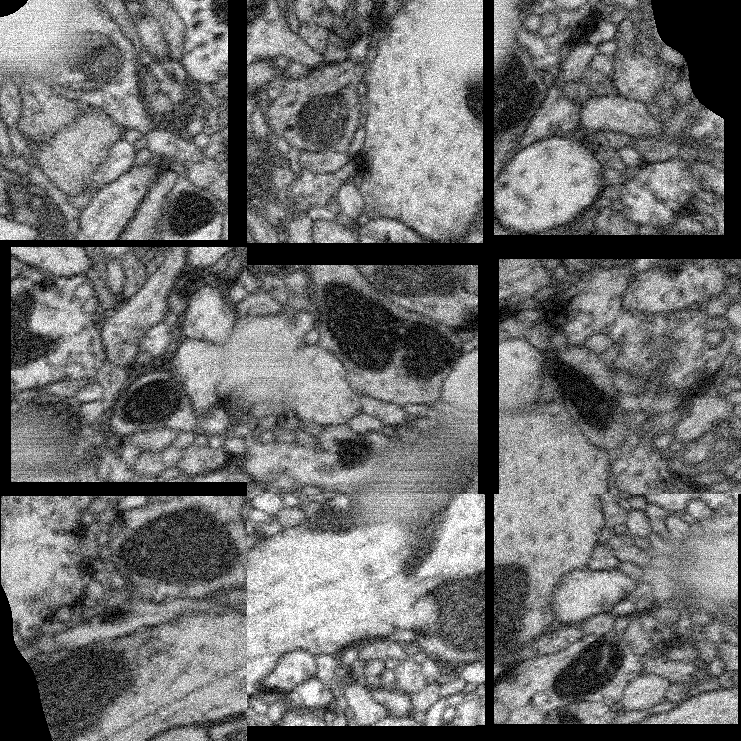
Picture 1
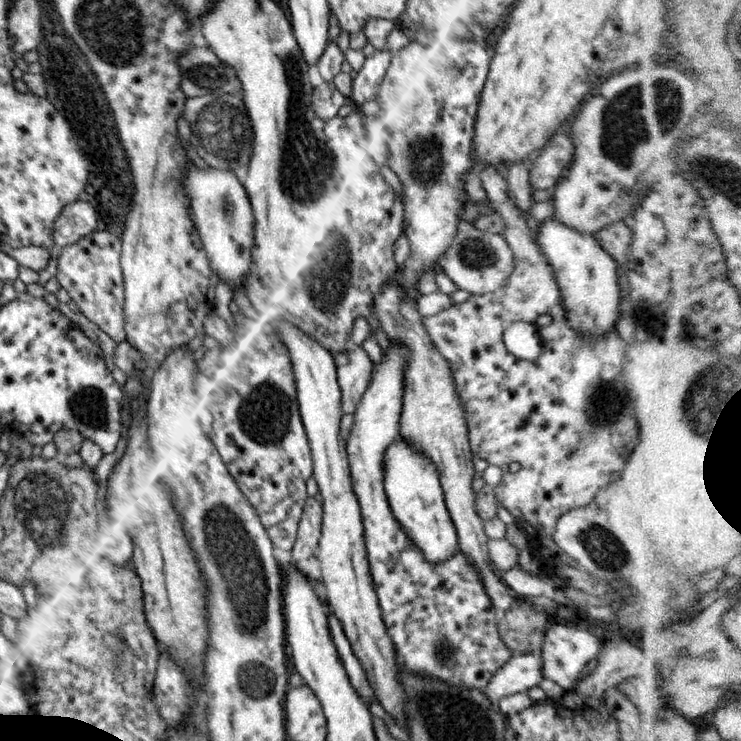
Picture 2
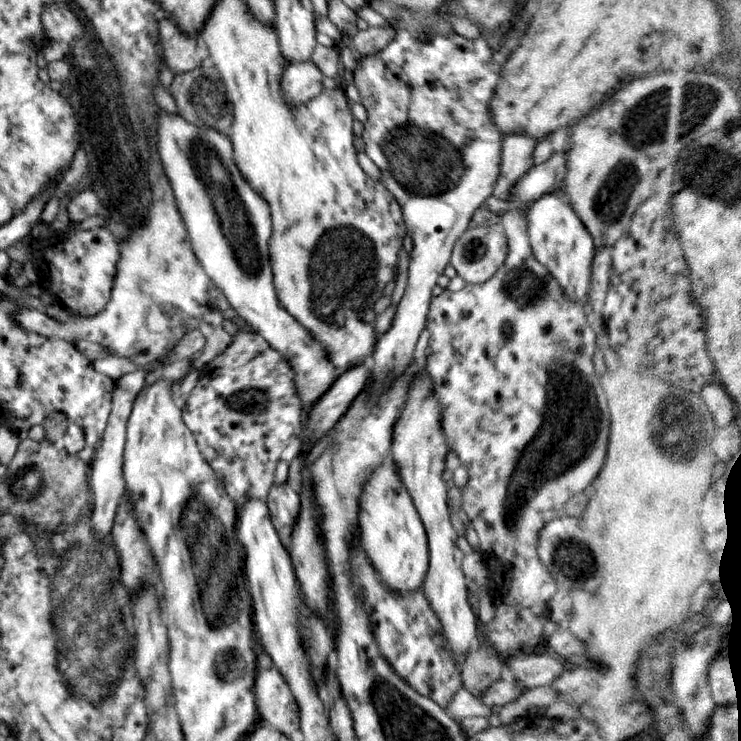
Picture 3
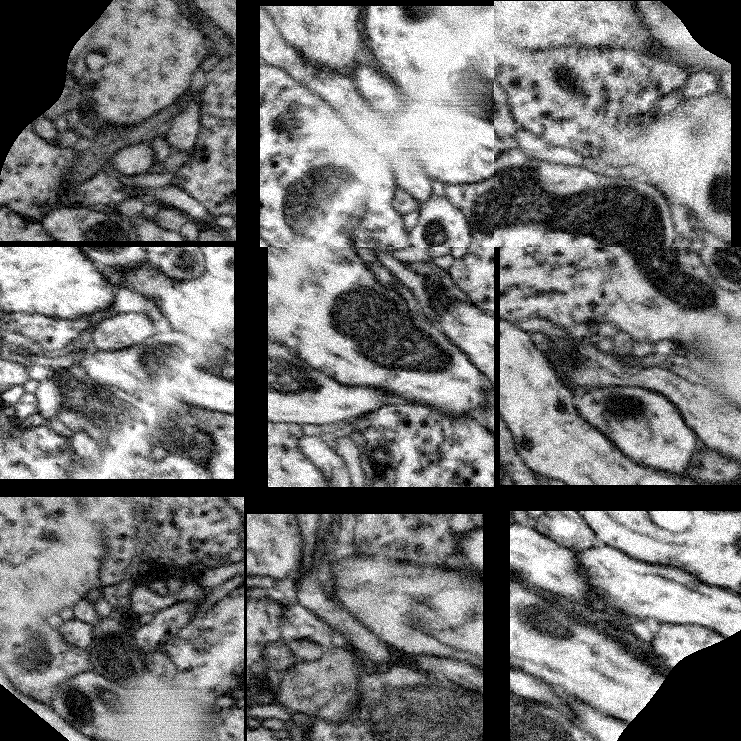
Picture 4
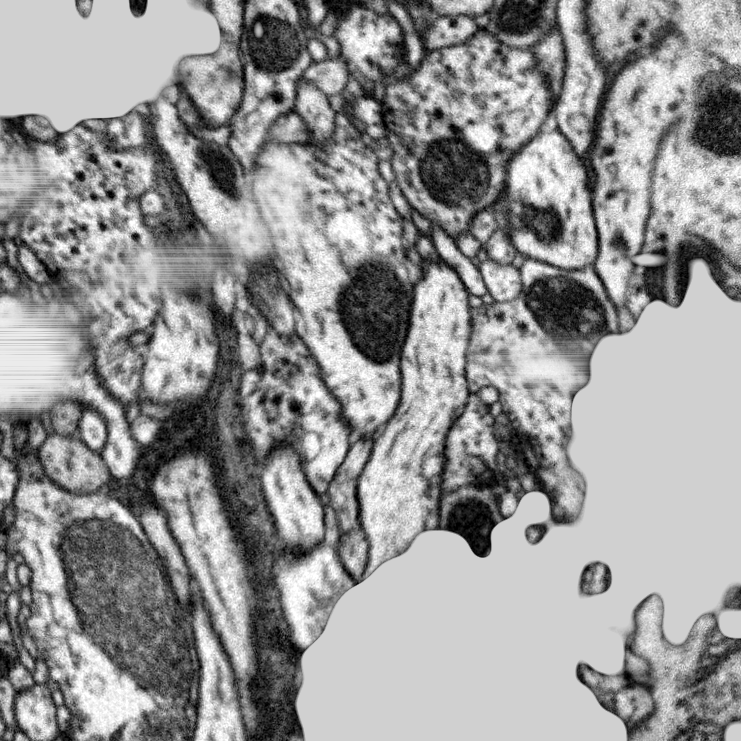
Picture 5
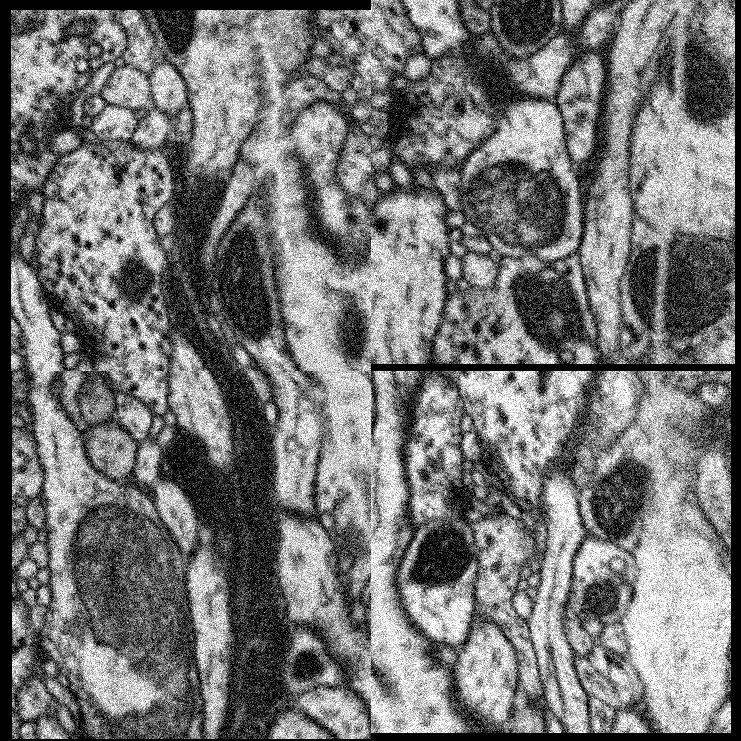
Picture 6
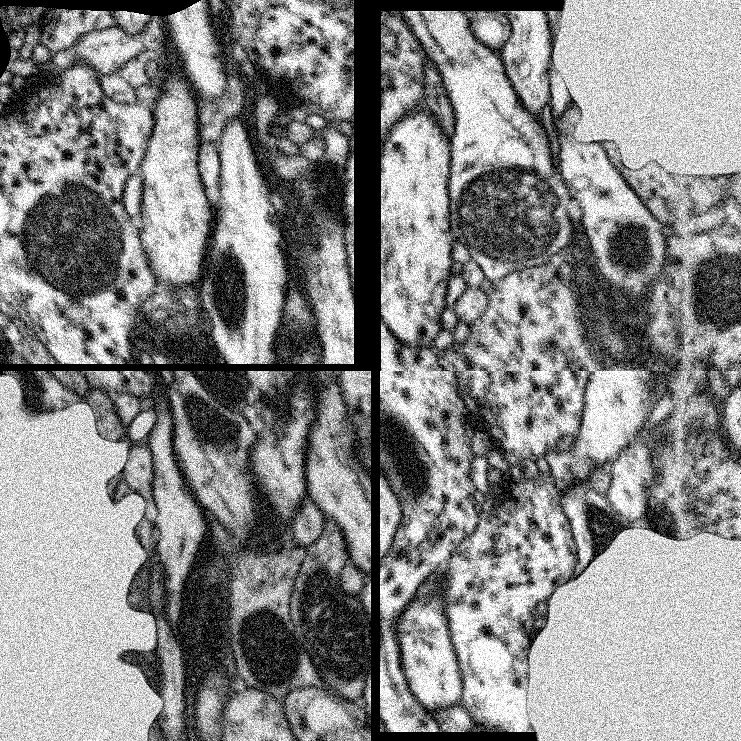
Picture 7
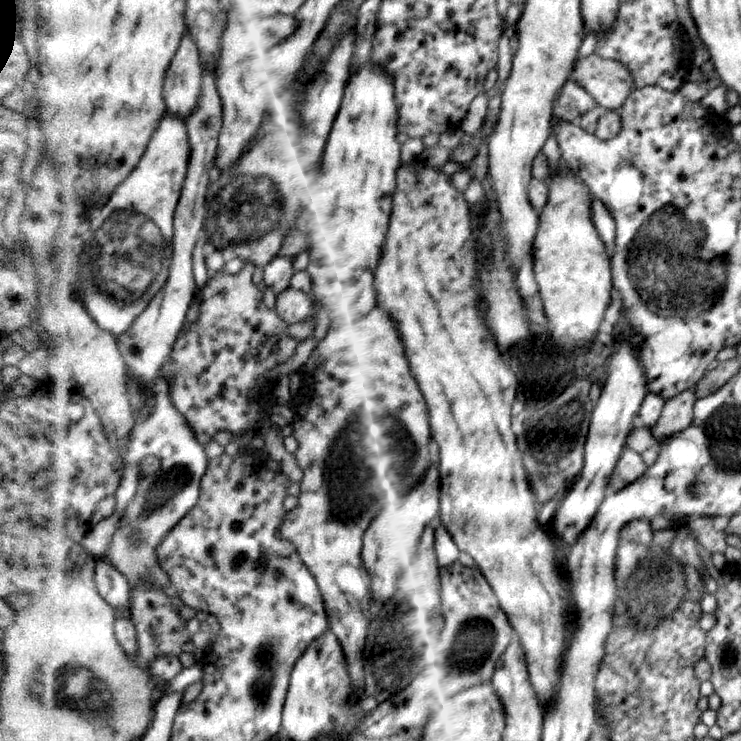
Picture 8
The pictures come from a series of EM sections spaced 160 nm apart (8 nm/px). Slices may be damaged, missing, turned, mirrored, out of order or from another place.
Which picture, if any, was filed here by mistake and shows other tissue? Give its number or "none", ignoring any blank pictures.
1

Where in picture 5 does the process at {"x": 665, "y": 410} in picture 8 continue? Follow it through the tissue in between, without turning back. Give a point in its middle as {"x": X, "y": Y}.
{"x": 69, "y": 462}

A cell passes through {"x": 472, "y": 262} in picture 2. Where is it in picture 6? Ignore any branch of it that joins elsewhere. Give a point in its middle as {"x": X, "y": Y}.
{"x": 481, "y": 271}

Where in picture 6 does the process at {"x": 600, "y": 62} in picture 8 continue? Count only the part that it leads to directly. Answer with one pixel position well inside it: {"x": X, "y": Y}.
{"x": 124, "y": 87}

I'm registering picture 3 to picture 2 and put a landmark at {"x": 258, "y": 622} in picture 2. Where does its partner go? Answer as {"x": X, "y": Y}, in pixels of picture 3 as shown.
{"x": 235, "y": 603}

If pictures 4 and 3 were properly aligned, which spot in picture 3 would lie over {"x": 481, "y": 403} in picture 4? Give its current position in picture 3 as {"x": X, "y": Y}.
{"x": 316, "y": 396}

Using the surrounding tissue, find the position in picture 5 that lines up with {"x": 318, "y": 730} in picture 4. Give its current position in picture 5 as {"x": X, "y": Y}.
{"x": 42, "y": 511}

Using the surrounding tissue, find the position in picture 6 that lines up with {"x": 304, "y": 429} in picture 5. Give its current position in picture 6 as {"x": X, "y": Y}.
{"x": 317, "y": 438}

